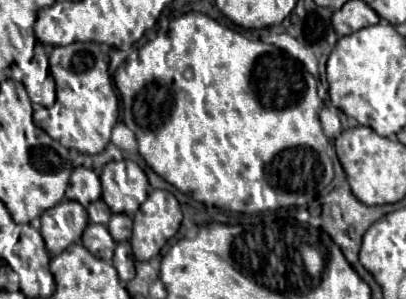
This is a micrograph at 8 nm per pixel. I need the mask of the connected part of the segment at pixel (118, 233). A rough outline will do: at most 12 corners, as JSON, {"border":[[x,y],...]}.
{"border":[[113,215],[107,229],[113,239],[131,237],[131,217]]}

